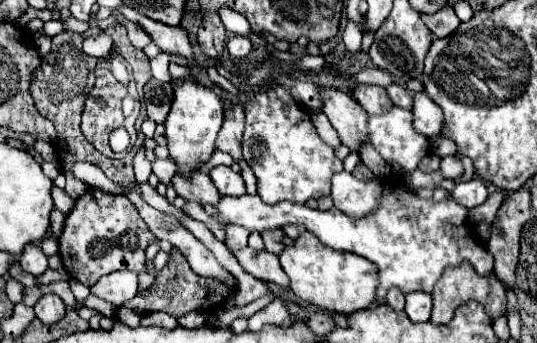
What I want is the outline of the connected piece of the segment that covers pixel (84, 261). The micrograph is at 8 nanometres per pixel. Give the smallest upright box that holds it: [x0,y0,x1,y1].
[59,189,155,287]

